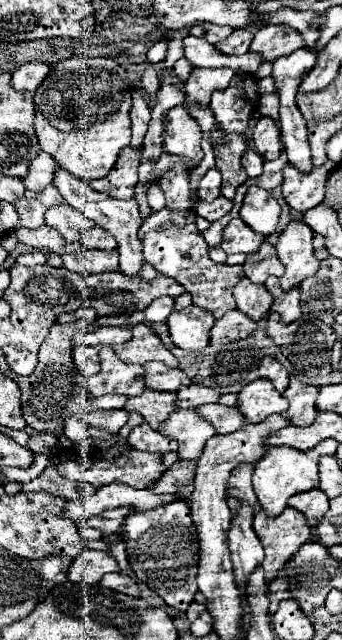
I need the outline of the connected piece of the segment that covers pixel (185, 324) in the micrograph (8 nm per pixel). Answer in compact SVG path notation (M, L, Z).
M190 305L180 311L172 311L166 325L170 339L176 347L186 351L202 351L208 345L210 329L214 325L212 313Z

